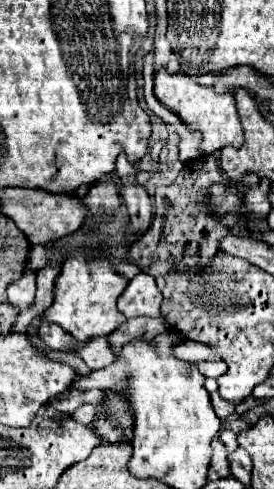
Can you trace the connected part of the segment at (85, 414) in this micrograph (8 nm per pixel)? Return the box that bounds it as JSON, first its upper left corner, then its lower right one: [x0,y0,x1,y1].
[71,404,95,424]

